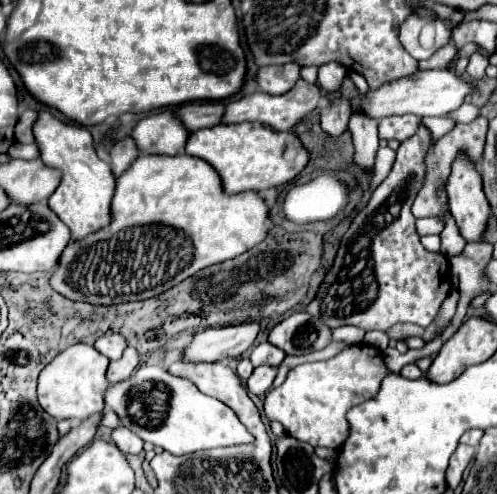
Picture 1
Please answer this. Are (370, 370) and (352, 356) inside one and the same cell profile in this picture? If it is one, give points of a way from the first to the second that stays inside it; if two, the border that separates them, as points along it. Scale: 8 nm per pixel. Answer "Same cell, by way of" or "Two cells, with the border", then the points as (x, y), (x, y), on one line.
Same cell, by way of (369, 369)

